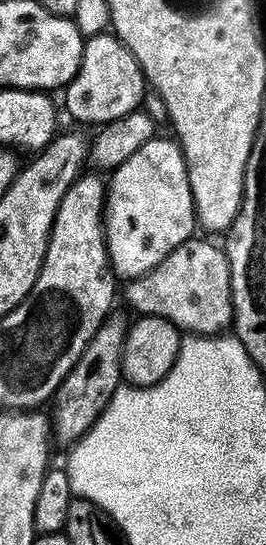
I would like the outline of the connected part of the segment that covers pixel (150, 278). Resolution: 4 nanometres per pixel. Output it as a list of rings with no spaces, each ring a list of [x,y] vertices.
[[[199,240],[185,242],[151,273],[134,278],[128,284],[127,301],[143,317],[160,317],[191,335],[217,337],[226,334],[235,319],[231,264],[220,246]]]

